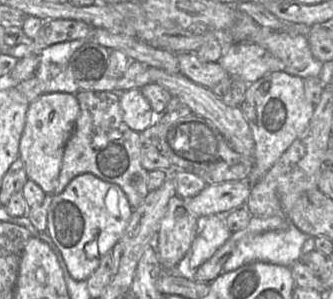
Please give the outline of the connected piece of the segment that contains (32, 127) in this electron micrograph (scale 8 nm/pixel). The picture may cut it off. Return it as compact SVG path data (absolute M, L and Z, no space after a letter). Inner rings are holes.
M43 93L29 104L20 139L19 157L23 160L28 179L39 185L46 194L53 194L58 185L64 149L79 112L76 94L71 93Z

